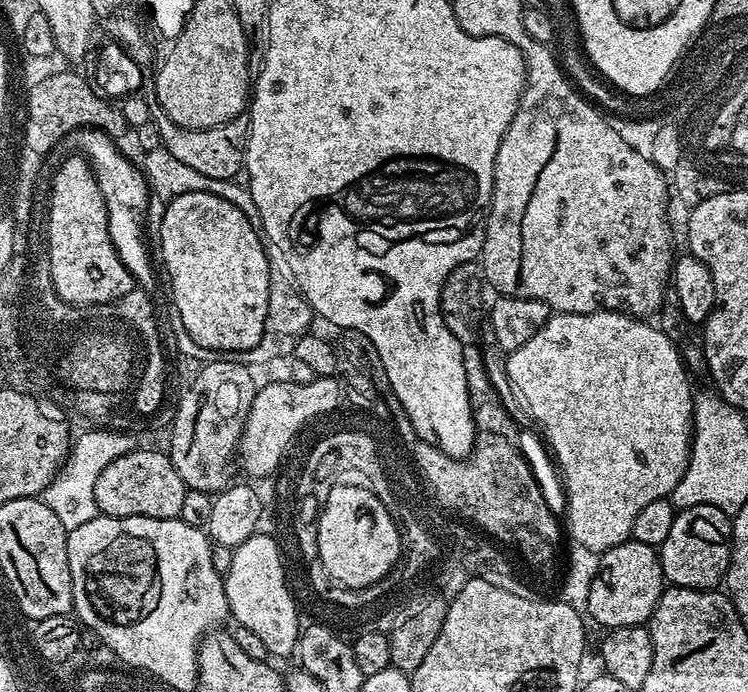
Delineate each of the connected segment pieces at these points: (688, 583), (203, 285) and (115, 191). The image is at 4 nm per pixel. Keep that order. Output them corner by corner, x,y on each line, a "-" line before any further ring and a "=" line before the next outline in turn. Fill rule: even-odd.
699,504
681,508
670,526
666,542
658,545
665,581
677,588
712,590
725,579
732,561
732,520
723,508
=
226,198
212,200
212,232
161,232
158,256
160,260
168,256
162,268
172,283
172,308
198,345
226,351
257,346
266,322
271,280
264,248
257,225
246,222
246,214
=
100,128
70,130
70,134
66,134
62,141
65,153
79,154
91,164
92,172
96,175
96,181
102,190
102,198
106,202
108,229
118,258
122,258
133,281
139,287
148,290
152,284
152,264
148,261
150,251
145,235
146,217
150,212
148,181
145,180
141,169
135,163
132,165
120,153
120,147
117,141
111,140

